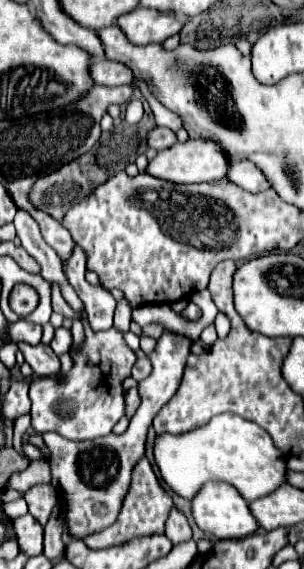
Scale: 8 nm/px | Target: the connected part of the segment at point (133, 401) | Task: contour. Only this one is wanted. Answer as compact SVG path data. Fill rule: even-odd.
M130 388L126 391L125 401L126 401L126 416L128 419L131 419L137 411L137 408L140 405L140 397L138 396L137 388Z

